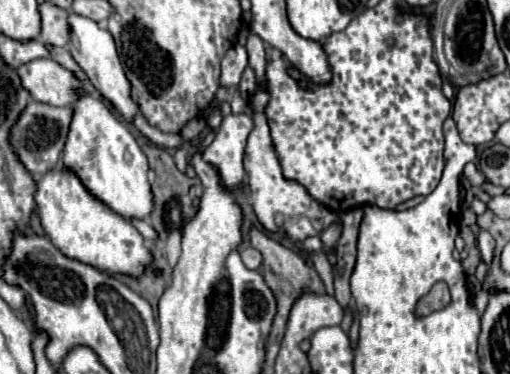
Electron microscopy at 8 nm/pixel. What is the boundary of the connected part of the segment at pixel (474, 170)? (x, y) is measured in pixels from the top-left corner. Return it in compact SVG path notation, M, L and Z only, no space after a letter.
M468 163L464 167L464 177L470 181L470 185L474 187L482 187L484 185L484 173L474 165L474 163Z

